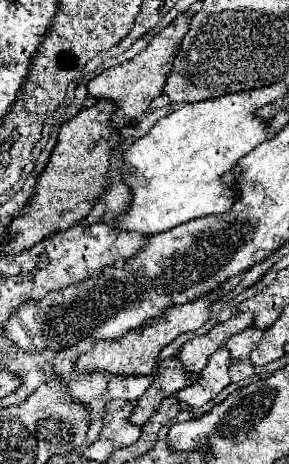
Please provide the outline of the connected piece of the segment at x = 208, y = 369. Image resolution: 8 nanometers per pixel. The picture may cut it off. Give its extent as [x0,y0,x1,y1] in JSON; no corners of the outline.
[175,347,231,407]

